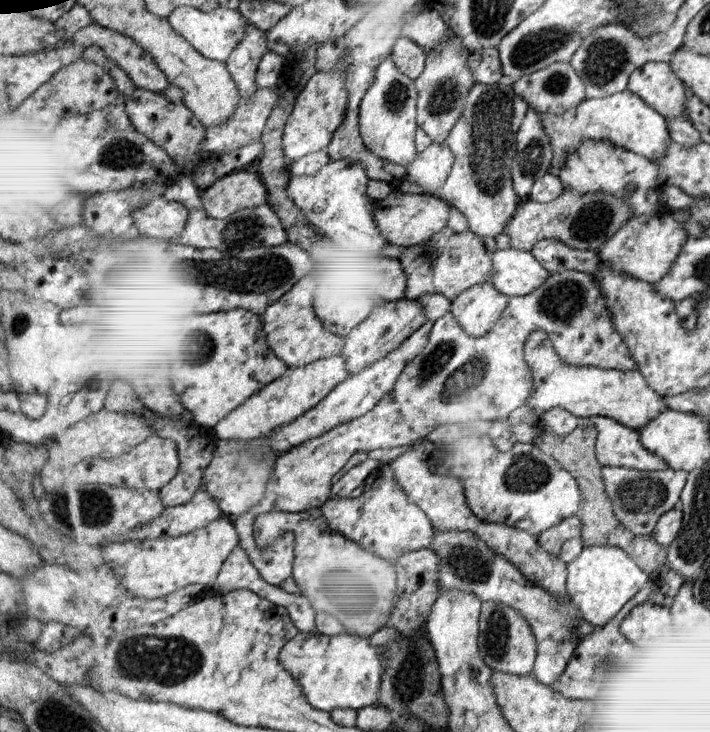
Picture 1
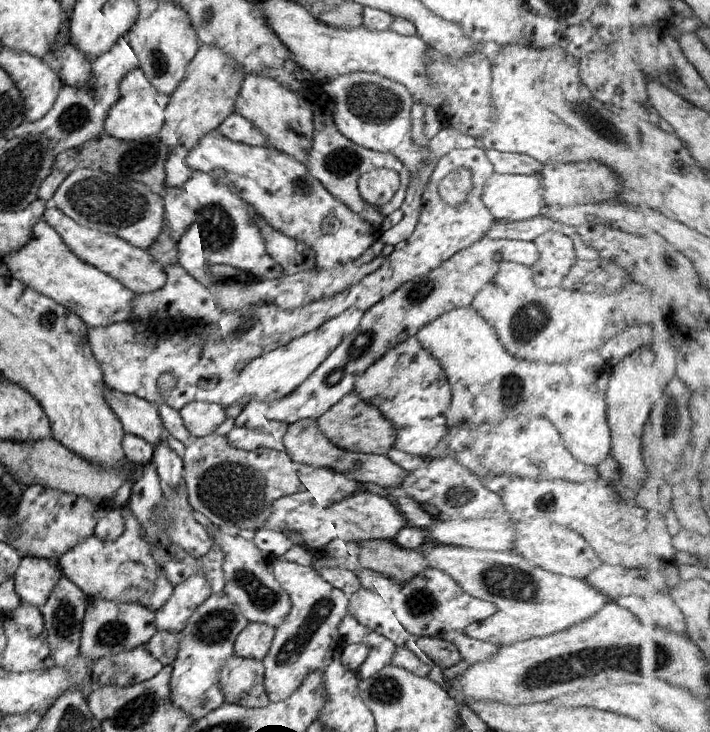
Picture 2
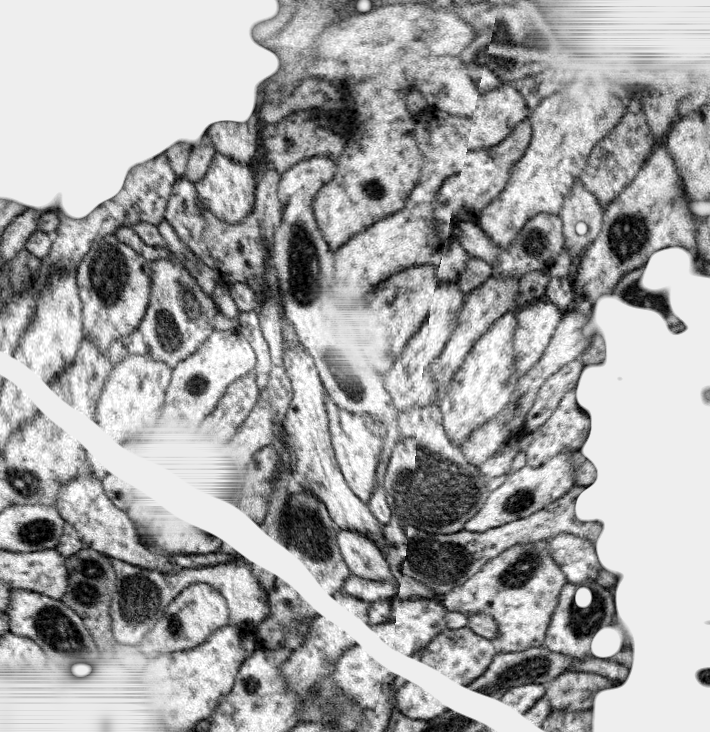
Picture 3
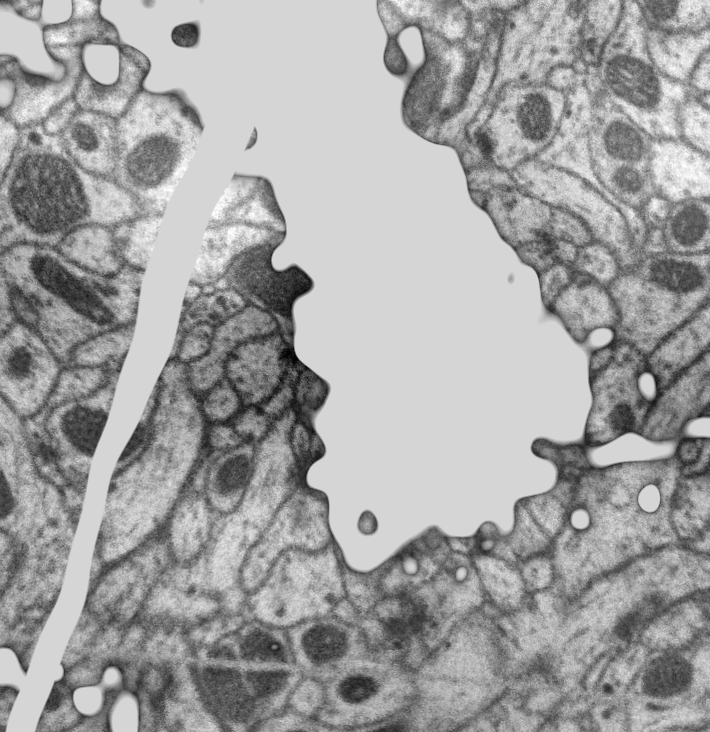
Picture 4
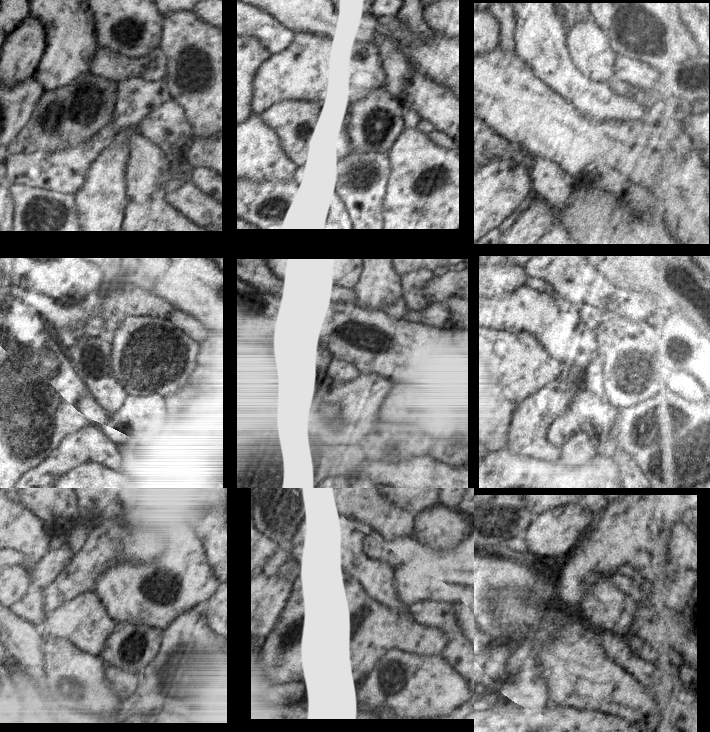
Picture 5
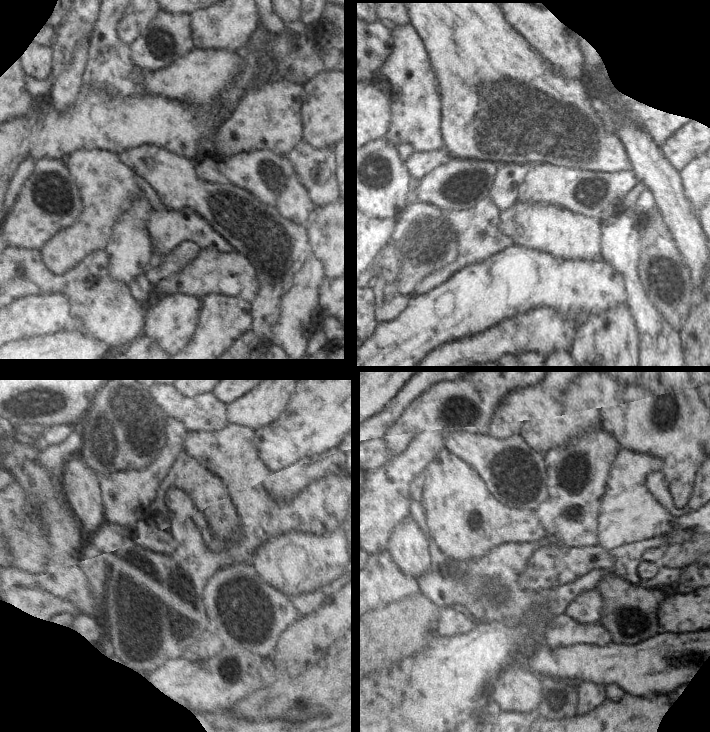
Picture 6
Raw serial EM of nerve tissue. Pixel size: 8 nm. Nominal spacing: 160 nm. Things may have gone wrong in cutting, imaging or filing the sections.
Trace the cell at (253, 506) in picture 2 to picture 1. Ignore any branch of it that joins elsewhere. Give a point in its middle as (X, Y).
(449, 263)

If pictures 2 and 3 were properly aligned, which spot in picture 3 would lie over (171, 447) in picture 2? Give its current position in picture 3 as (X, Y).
(385, 575)

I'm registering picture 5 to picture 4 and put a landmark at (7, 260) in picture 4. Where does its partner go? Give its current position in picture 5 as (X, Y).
(277, 691)

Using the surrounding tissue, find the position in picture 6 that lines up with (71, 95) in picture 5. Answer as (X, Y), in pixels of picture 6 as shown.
(678, 267)

